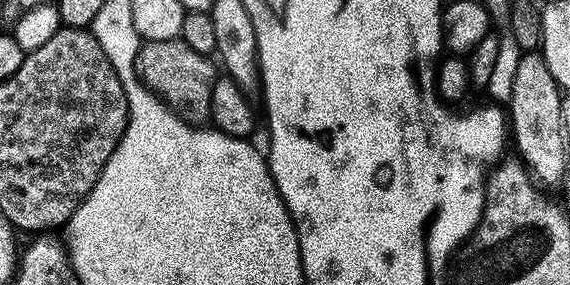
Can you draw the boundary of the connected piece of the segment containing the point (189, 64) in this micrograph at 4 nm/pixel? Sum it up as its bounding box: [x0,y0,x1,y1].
[139,37,217,125]

